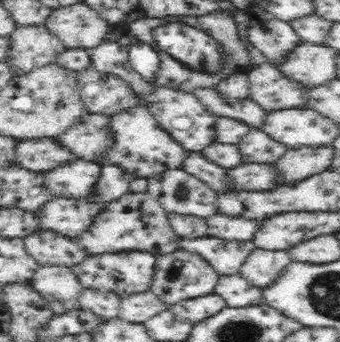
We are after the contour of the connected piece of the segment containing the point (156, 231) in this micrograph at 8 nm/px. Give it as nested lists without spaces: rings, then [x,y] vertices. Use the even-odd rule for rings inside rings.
[[[147,191],[129,192],[117,201],[105,204],[104,209],[94,217],[94,223],[91,226],[85,234],[79,237],[81,246],[89,252],[89,255],[144,251],[160,256],[179,248],[180,238],[171,225],[169,213],[163,209],[159,199]]]

